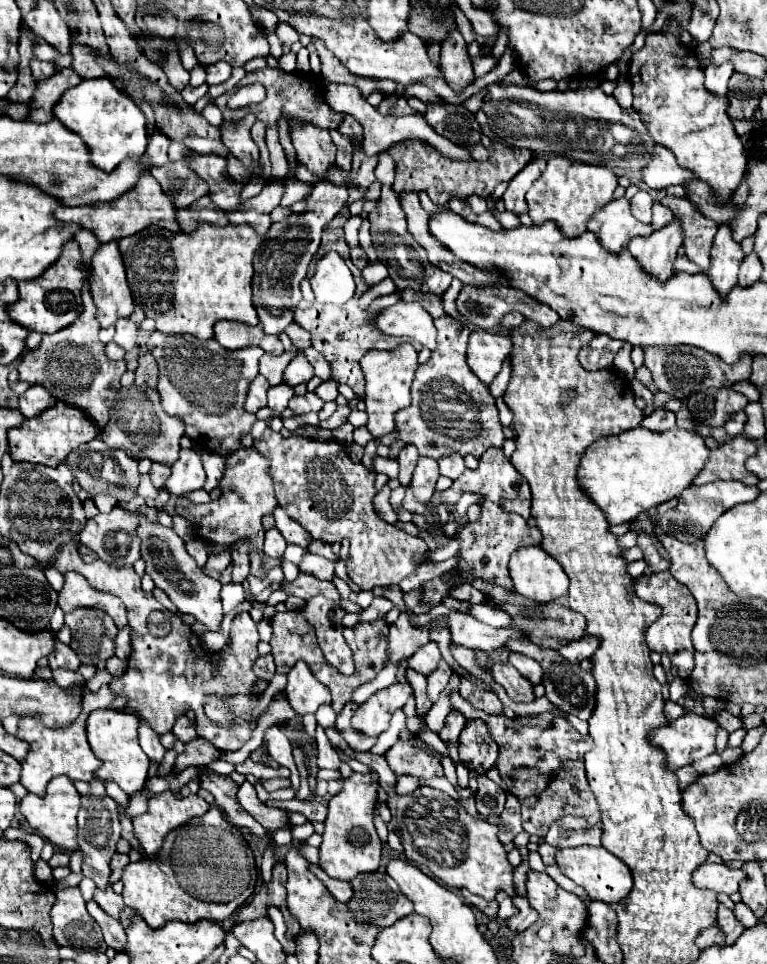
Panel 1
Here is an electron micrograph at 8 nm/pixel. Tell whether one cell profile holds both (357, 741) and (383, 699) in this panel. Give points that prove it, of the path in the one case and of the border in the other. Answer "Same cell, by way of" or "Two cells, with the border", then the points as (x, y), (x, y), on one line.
Two cells, with the border (359, 705), (358, 710), (356, 710), (351, 719), (352, 728), (366, 736), (377, 737)

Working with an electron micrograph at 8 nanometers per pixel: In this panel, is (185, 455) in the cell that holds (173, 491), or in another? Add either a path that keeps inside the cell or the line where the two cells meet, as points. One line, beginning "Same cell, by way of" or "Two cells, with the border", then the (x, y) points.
Same cell, by way of (186, 476), (192, 458)

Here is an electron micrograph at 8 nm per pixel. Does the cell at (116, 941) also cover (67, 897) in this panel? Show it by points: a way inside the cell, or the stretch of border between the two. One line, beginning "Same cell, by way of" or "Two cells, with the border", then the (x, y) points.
Two cells, with the border (87, 903), (86, 906), (88, 912), (92, 915), (93, 921), (100, 925), (105, 946)

